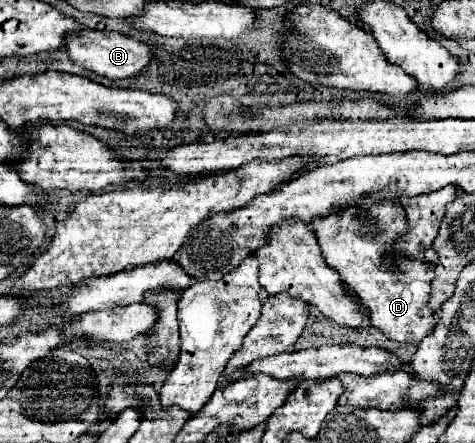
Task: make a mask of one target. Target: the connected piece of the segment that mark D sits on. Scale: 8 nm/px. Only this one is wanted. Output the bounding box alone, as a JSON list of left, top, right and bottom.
[314,200,436,342]

